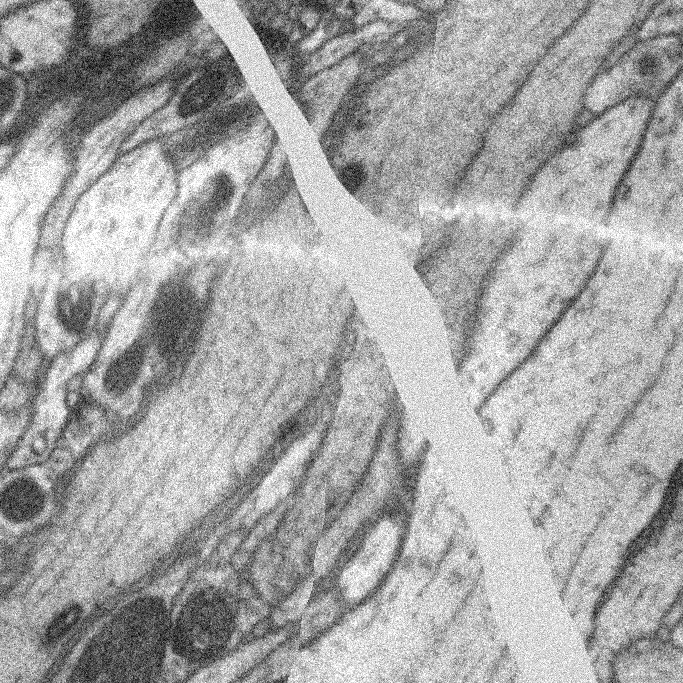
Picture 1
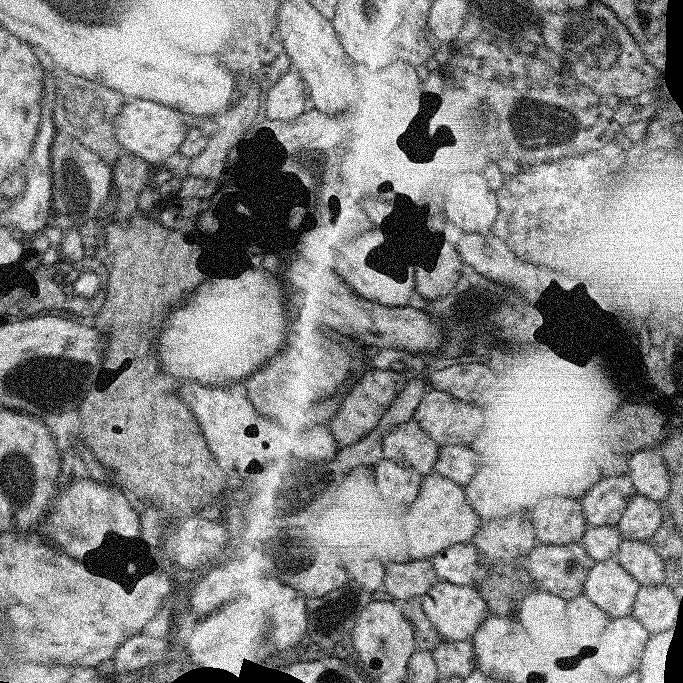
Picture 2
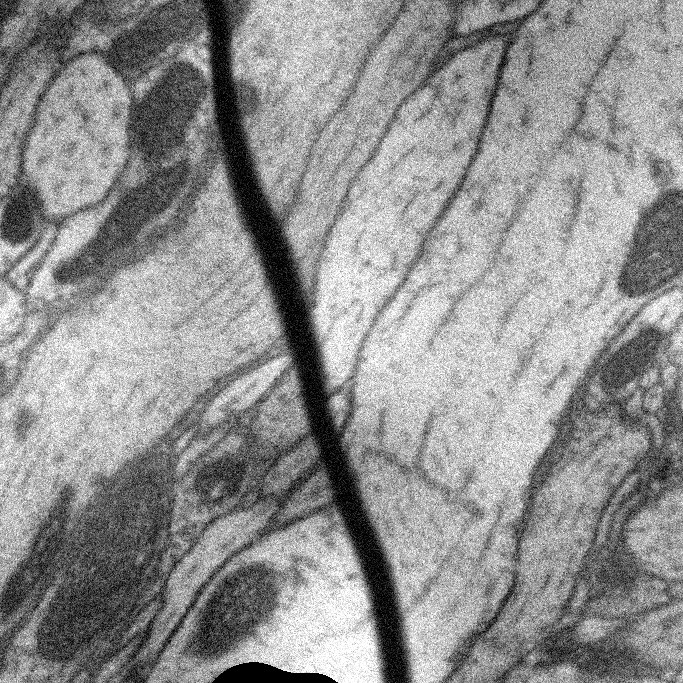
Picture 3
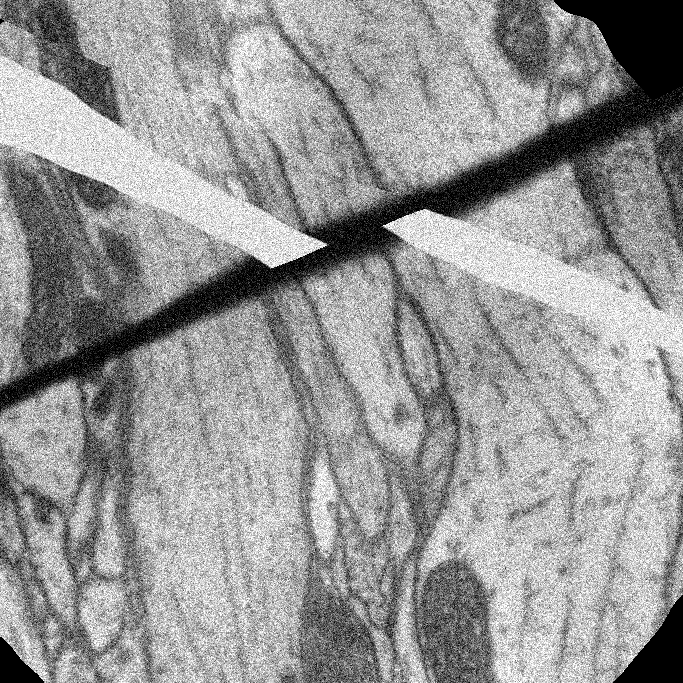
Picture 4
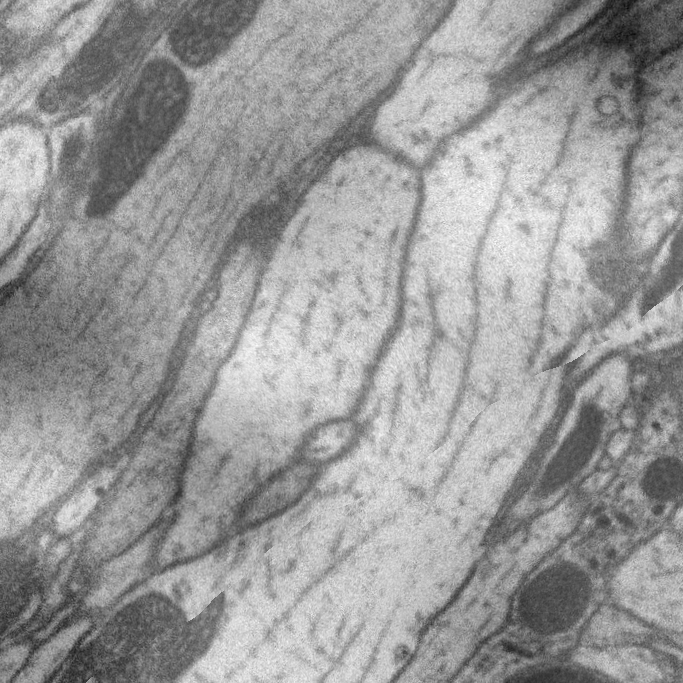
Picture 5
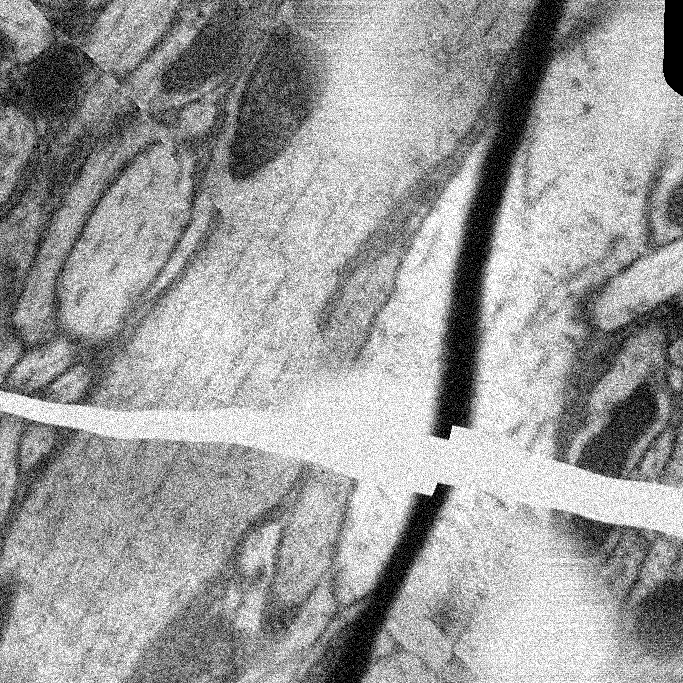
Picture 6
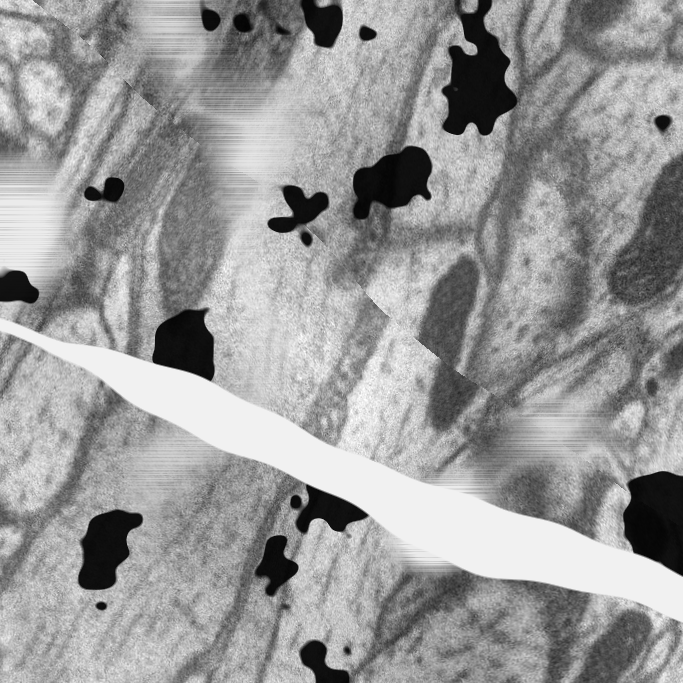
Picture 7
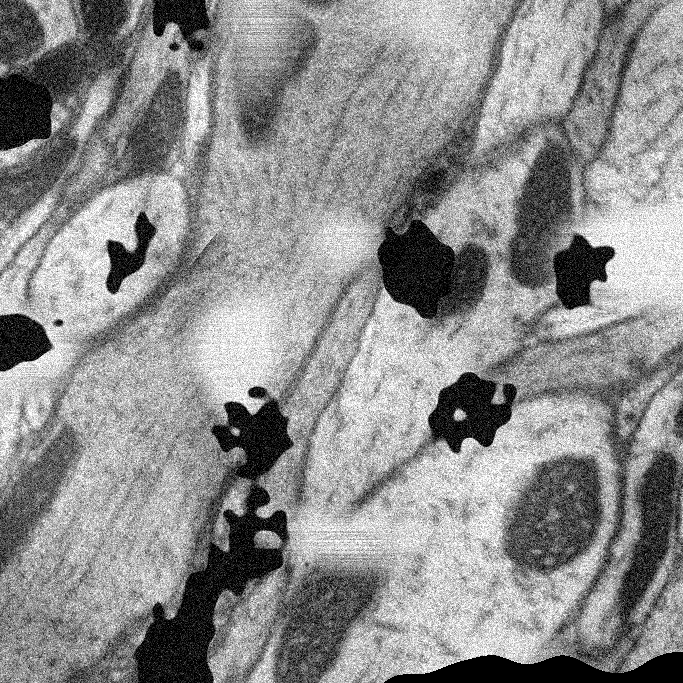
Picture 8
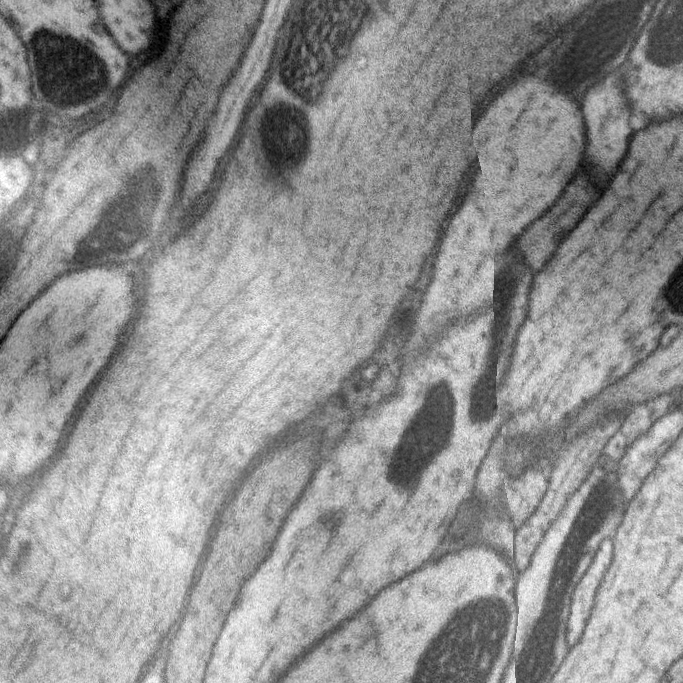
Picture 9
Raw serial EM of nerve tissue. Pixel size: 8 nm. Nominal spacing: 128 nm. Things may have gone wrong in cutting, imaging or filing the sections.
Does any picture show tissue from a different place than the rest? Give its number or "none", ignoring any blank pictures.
2

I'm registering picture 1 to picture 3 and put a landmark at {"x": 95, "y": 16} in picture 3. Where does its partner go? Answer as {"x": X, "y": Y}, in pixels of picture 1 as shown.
{"x": 156, "y": 121}

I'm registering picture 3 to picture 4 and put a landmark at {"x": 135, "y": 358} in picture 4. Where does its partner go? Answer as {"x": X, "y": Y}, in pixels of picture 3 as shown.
{"x": 184, "y": 210}

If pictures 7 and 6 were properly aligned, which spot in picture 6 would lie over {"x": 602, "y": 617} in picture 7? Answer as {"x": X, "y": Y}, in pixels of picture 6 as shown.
{"x": 582, "y": 441}

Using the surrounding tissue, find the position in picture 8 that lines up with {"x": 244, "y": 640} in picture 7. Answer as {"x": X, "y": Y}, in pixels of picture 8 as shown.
{"x": 305, "y": 397}

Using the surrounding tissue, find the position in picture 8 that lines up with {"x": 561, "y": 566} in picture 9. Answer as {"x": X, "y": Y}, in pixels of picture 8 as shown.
{"x": 667, "y": 463}

